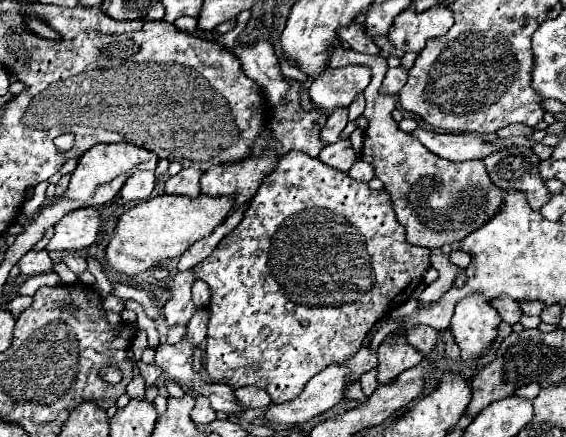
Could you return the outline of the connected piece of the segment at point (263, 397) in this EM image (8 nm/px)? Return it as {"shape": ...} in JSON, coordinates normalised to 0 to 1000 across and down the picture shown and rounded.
{"shape":[[[436,883],[436,888],[419,892],[415,897],[415,911],[433,934],[468,934],[472,924],[479,924],[475,902],[465,888],[447,888],[447,883]]]}

